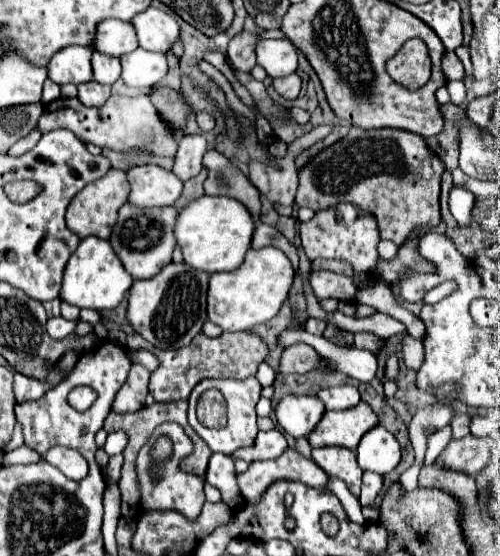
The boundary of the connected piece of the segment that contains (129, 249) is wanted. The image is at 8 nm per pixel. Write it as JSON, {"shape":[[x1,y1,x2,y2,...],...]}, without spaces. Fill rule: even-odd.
{"shape":[[126,203,118,211,118,221,112,229,112,249,120,257,124,269,132,275,132,279,150,279,160,273,164,265,172,261,172,251,176,247,176,239,172,233,178,209,176,207,160,207,160,209,140,209]]}

